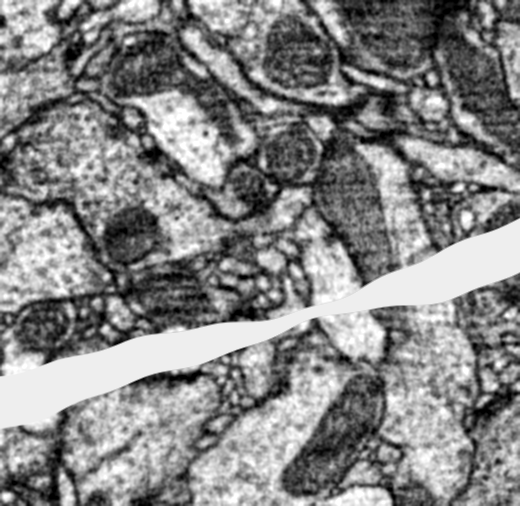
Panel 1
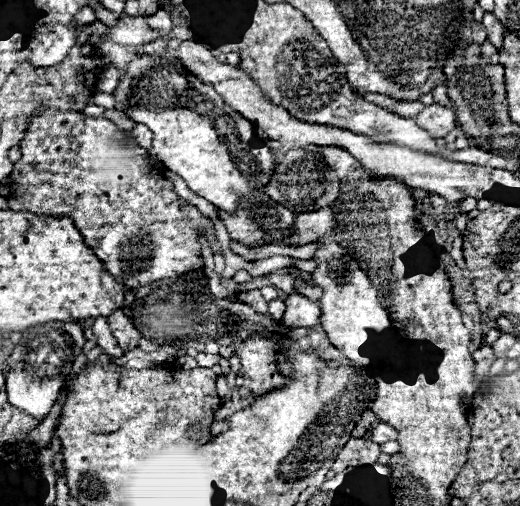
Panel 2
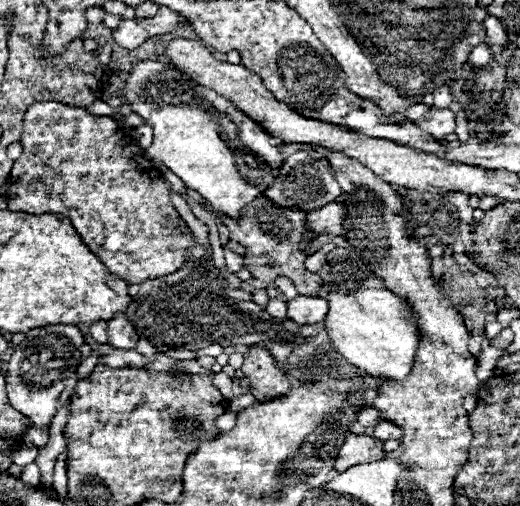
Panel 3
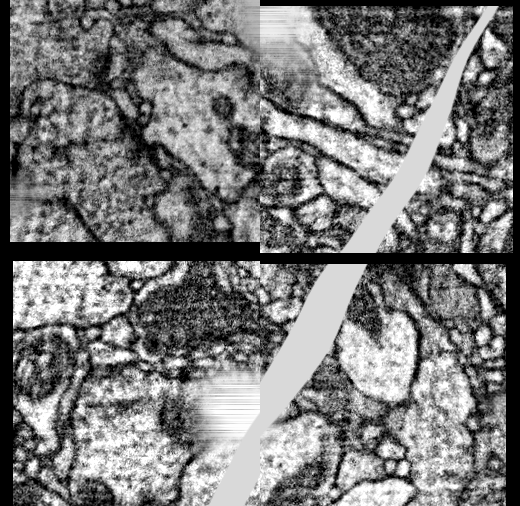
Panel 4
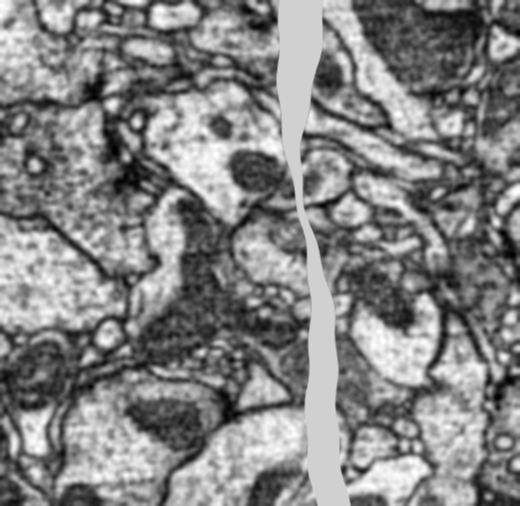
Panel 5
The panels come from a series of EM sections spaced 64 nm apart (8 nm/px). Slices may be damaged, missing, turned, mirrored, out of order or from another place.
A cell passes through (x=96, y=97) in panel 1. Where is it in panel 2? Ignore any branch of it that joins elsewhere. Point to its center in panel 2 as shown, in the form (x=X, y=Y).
(x=124, y=122)

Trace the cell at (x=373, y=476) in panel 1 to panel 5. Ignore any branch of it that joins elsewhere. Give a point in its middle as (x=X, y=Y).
(x=370, y=441)

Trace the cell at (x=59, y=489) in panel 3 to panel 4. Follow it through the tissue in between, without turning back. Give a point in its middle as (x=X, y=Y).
(x=63, y=460)

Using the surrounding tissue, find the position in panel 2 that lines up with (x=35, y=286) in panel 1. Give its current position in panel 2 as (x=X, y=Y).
(x=41, y=301)

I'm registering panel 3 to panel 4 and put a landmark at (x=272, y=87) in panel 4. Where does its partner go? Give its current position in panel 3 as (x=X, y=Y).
(x=296, y=91)

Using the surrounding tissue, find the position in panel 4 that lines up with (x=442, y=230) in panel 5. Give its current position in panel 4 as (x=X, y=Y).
(x=429, y=241)

